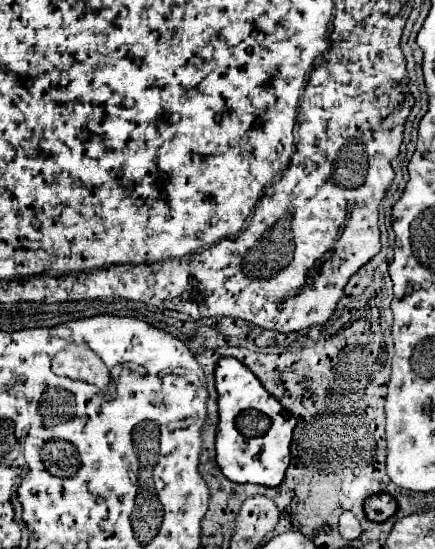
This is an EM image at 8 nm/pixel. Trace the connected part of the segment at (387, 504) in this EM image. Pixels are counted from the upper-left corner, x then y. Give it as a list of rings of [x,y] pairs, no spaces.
[[[376,494],[376,496],[370,496],[366,502],[364,502],[364,510],[366,510],[366,516],[372,520],[372,522],[384,522],[386,518],[390,518],[394,512],[396,512],[398,504],[396,500],[390,496],[390,494]]]

